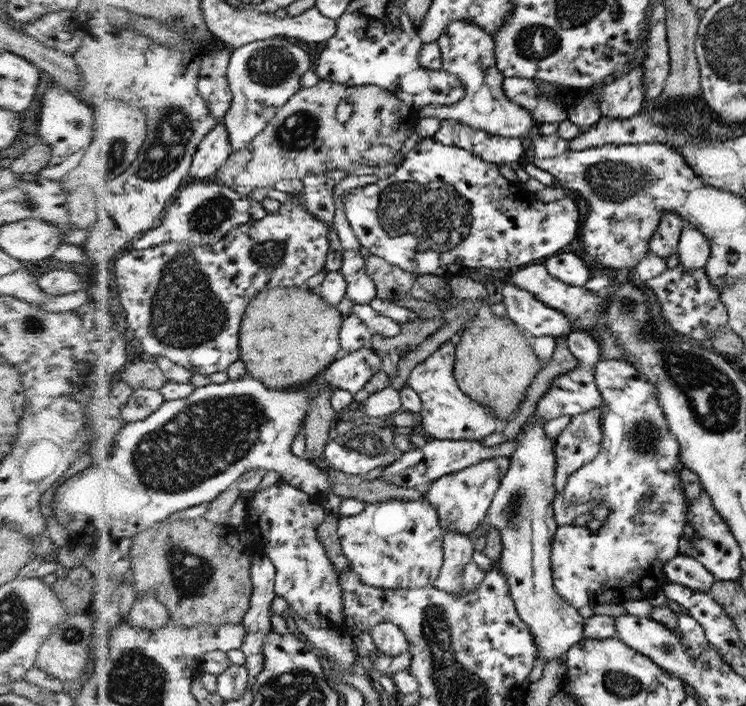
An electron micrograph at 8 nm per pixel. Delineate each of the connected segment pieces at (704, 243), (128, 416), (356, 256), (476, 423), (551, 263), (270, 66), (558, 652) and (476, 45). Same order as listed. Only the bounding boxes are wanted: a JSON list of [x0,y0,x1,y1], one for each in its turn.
[[677,222,710,269],[120,390,166,423],[342,248,377,304],[406,341,516,441],[542,253,590,287],[223,37,311,152],[488,415,585,663],[418,21,538,138]]

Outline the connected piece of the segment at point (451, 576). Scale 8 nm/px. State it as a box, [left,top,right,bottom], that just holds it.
[433,531,474,595]

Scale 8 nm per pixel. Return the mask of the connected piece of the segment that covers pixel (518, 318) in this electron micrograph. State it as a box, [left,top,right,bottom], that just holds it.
[502,279,573,338]

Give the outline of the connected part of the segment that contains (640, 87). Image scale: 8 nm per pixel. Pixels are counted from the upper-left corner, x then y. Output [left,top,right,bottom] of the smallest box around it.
[593,64,647,120]

